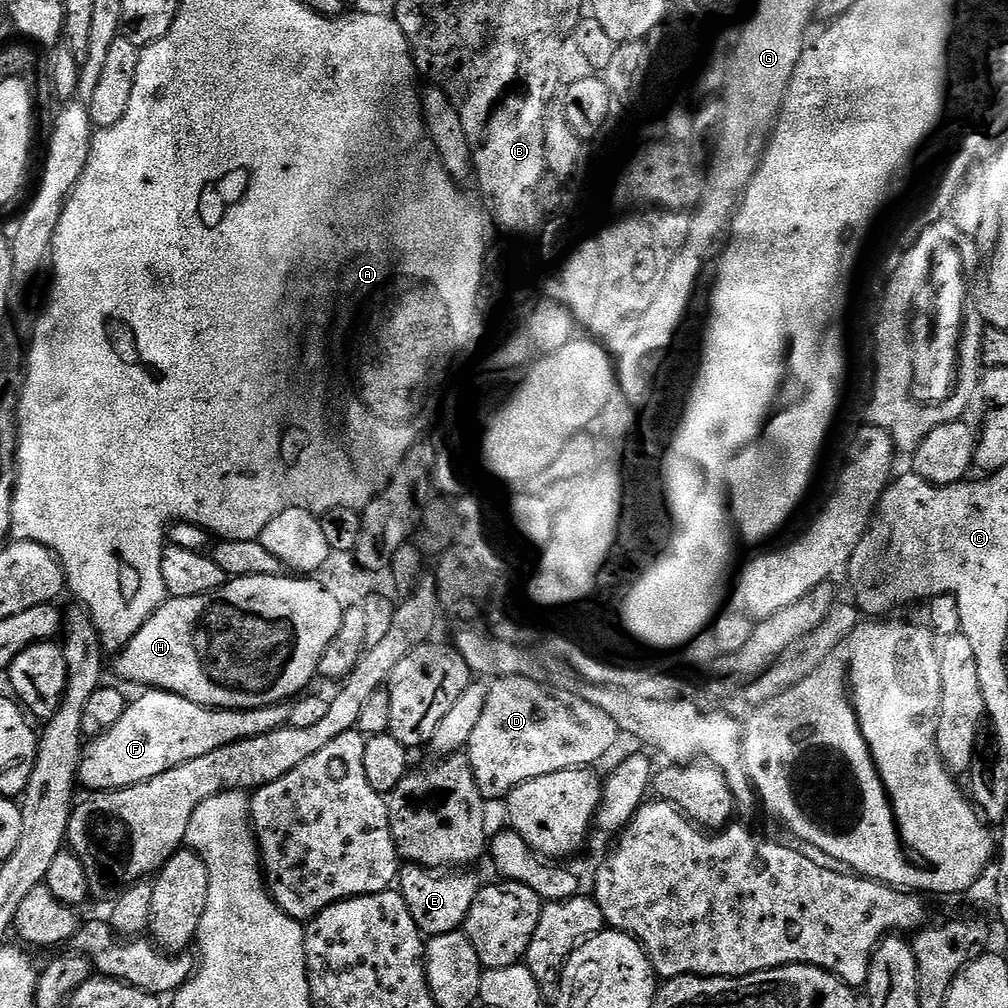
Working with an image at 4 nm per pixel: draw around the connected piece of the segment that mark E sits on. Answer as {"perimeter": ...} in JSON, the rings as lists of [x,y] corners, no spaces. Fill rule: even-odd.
{"perimeter":[[[408,863],[399,869],[398,891],[406,902],[410,918],[414,918],[414,926],[428,938],[461,931],[470,906],[481,890],[482,880],[472,870],[448,870],[437,874],[419,863]]]}

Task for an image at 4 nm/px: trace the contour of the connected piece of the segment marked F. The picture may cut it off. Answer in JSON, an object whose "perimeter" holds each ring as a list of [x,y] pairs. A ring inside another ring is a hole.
{"perimeter":[[[148,690],[145,693],[145,696],[133,699],[129,703],[122,718],[118,718],[118,722],[114,722],[114,726],[110,726],[106,734],[95,737],[89,743],[92,745],[83,749],[78,780],[83,787],[84,784],[88,787],[89,793],[113,792],[119,788],[141,784],[150,778],[158,778],[158,774],[166,774],[166,770],[174,770],[174,766],[182,766],[188,760],[202,758],[227,744],[237,744],[240,740],[275,732],[286,720],[285,713],[280,713],[281,709],[276,706],[247,710],[213,710],[203,708],[201,704],[192,704],[186,698],[175,696],[172,692]]]}

